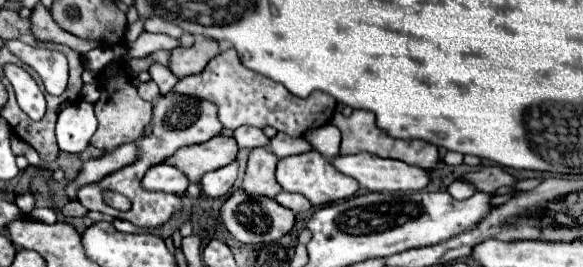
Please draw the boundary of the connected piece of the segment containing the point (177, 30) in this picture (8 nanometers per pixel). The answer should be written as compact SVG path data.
M150 16L150 18L146 18L146 20L144 20L144 30L146 30L146 32L168 34L168 36L172 36L172 38L180 38L182 32L184 32L180 26L176 26L176 24L172 24L172 22L166 22L166 20L162 20L160 16Z

